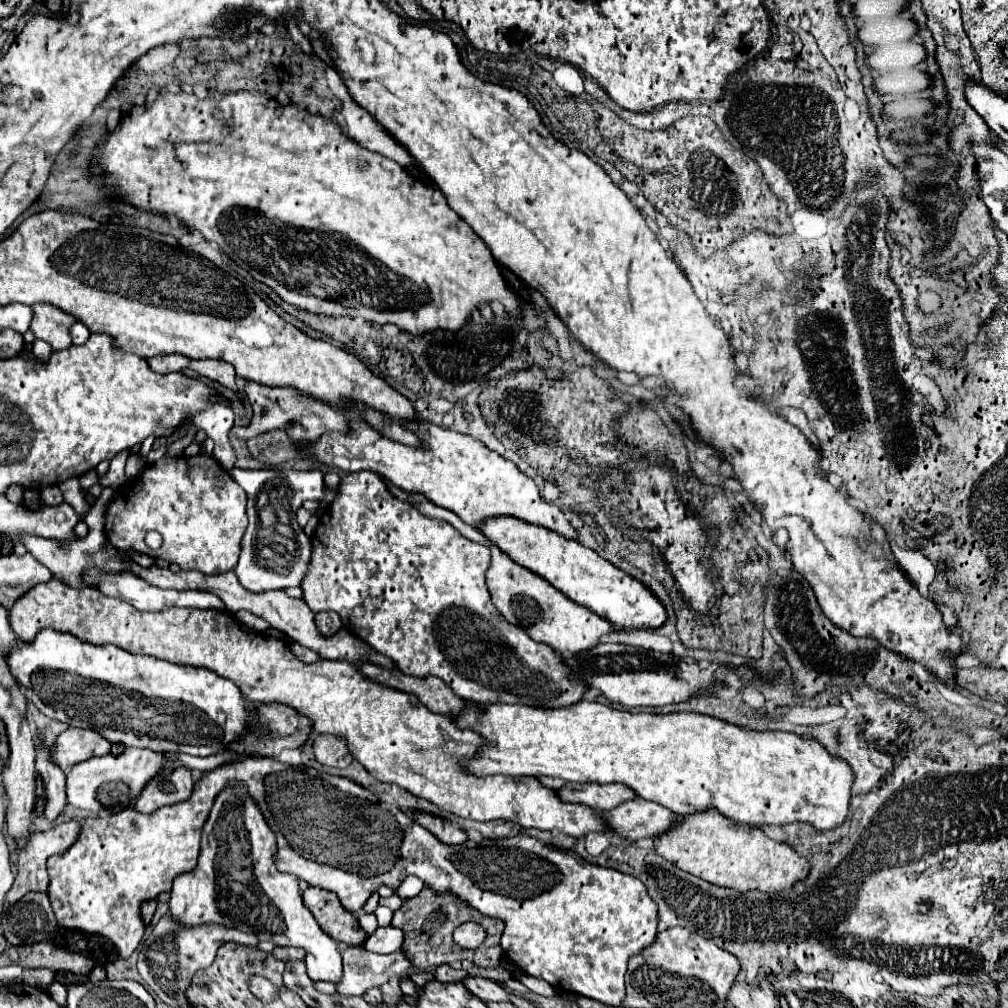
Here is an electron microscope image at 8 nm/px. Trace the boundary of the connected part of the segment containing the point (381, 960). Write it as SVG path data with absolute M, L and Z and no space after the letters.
M347 947L343 951L343 981L337 985L341 995L363 995L369 987L381 987L393 975L401 977L409 971L411 961L403 951L375 955L363 947Z

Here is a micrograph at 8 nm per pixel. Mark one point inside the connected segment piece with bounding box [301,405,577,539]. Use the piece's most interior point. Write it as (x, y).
(454, 471)

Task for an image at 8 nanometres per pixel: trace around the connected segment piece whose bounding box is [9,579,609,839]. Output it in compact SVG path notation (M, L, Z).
M57 579L47 583L39 583L23 593L15 605L9 609L11 629L17 633L21 641L31 641L39 629L51 627L57 631L67 631L89 643L111 643L129 653L153 655L157 659L165 659L181 665L205 667L233 681L243 693L245 701L251 705L261 703L283 703L299 713L307 715L313 723L315 733L329 733L337 737L345 737L349 743L351 755L379 781L397 783L399 787L411 791L417 797L423 797L435 803L439 809L449 811L457 817L467 817L475 821L511 821L519 823L523 829L543 829L543 831L561 831L575 839L585 837L587 833L609 833L603 819L587 805L571 805L563 801L553 789L539 783L539 779L521 779L521 777L475 777L473 773L463 773L463 765L459 765L459 757L475 757L479 745L483 745L483 737L471 729L459 729L451 719L431 713L415 695L397 691L393 687L381 685L363 673L359 667L347 661L327 661L319 659L315 663L299 661L291 651L289 643L273 637L263 637L243 625L229 611L213 611L213 609L191 609L191 607L171 607L159 613L143 613L135 607L113 599L103 597L103 593L95 589L71 589Z

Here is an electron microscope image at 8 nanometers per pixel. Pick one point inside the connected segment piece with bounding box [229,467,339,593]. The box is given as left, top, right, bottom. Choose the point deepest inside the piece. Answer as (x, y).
(275, 552)

